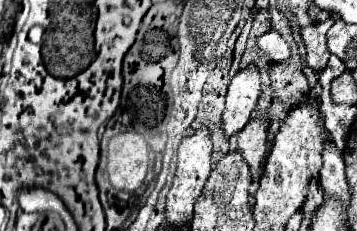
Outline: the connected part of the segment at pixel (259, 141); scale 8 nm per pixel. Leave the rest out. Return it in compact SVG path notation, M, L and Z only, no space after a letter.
M263 116L263 118L251 120L239 132L237 150L241 152L241 156L247 162L251 172L255 172L263 162L263 156L267 150L267 130L269 130L269 120L267 120L267 116Z

